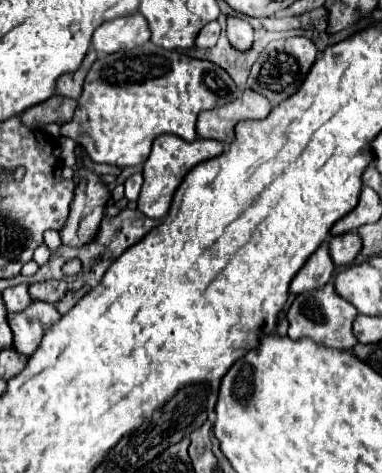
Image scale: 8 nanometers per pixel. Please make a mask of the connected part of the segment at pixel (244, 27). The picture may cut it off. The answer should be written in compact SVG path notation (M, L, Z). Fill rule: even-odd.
M227 16L227 38L237 50L245 52L253 44L253 26L243 18Z

